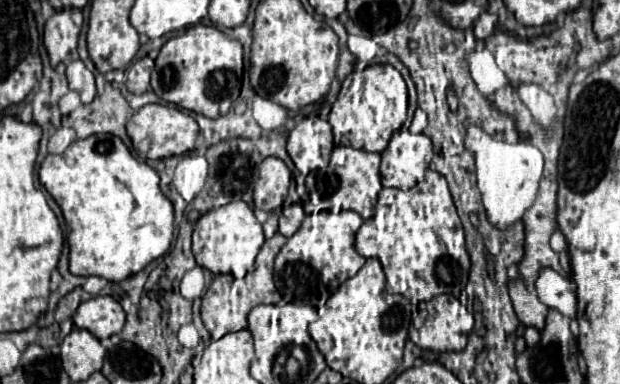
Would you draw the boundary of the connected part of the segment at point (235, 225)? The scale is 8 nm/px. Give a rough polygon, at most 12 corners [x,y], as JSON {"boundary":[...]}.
{"boundary":[[245,202],[209,210],[193,230],[197,264],[244,278],[265,236]]}

